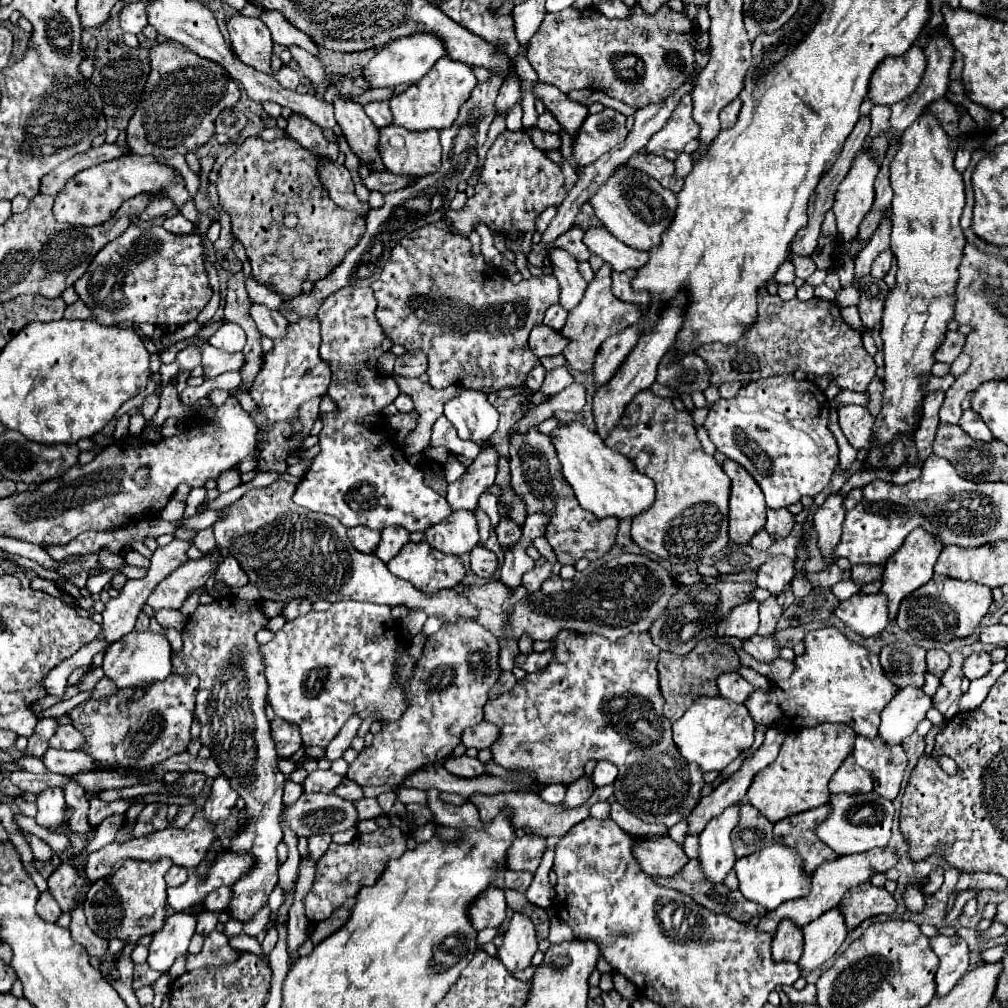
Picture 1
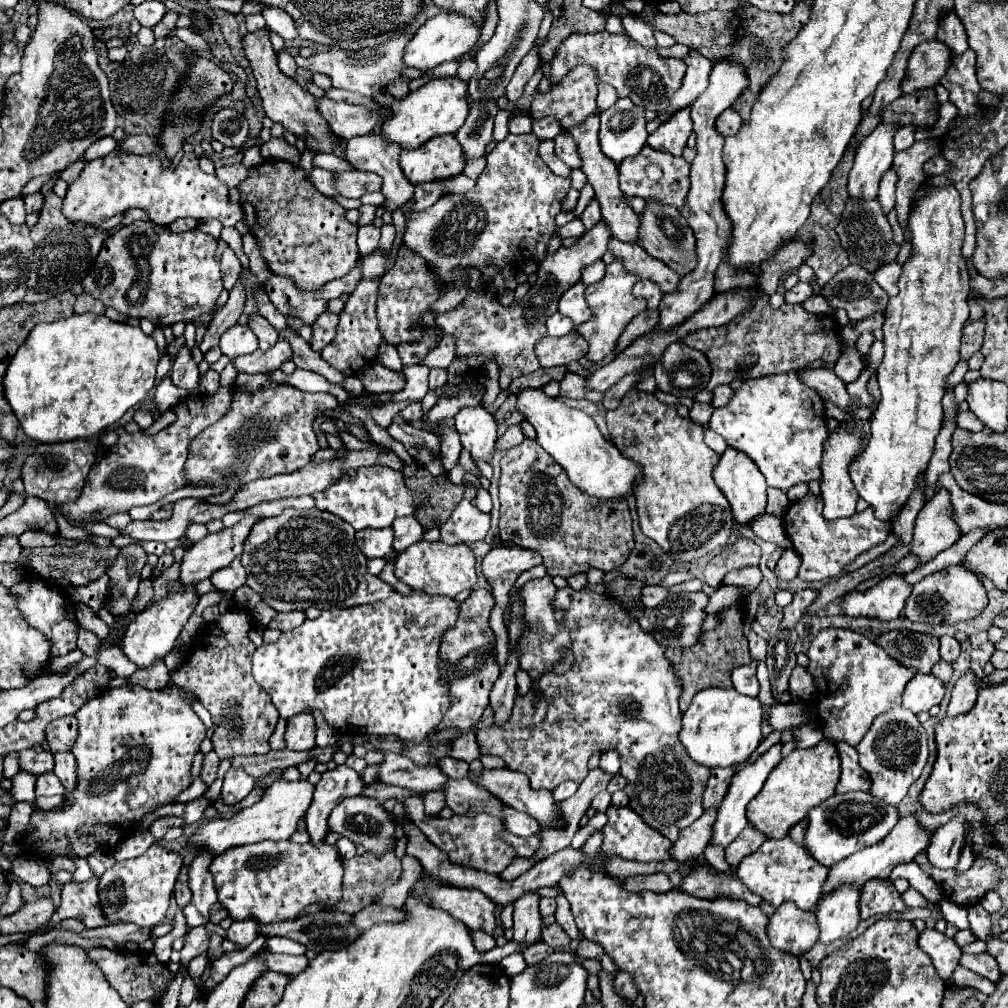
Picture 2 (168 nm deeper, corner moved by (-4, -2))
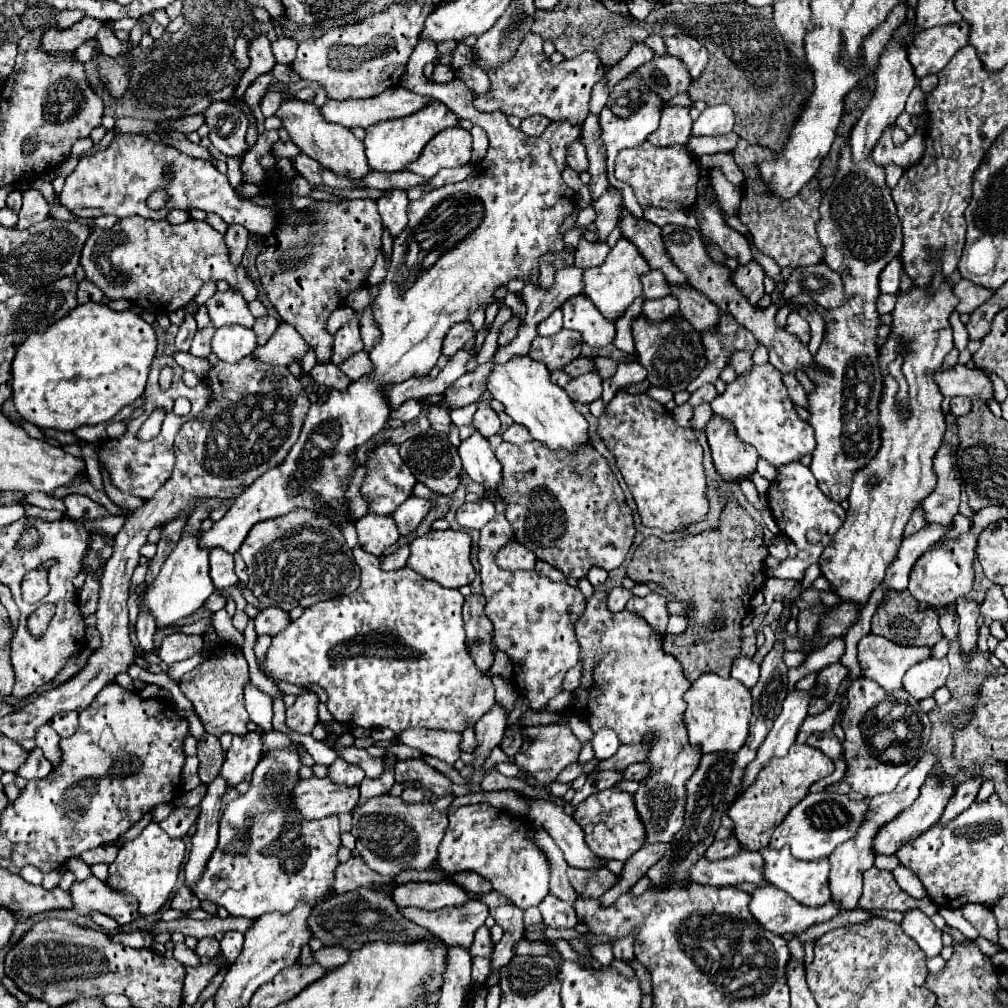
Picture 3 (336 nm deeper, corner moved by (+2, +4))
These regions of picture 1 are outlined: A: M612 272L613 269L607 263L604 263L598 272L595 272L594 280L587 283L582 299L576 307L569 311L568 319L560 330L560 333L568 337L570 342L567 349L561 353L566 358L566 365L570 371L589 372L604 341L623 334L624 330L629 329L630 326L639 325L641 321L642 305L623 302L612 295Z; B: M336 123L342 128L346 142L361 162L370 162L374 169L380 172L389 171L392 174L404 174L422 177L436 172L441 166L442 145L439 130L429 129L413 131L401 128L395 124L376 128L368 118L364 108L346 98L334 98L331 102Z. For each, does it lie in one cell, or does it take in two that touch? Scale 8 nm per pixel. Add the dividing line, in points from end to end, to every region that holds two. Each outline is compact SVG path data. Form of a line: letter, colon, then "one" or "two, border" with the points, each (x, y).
A: one
B: two, border (379, 129), (376, 152), (385, 170)

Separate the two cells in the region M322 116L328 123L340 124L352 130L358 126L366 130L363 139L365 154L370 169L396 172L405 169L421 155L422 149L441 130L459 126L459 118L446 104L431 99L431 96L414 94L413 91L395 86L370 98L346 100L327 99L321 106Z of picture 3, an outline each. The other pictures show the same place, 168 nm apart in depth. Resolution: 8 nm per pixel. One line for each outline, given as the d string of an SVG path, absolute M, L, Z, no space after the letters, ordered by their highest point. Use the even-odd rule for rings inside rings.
M398 85L370 98L350 98L342 101L327 99L325 104L321 106L321 112L328 123L340 124L343 128L349 128L350 130L358 126L366 129L374 126L374 124L379 124L379 122L417 113L429 103L430 99L431 96L414 94L413 91Z
M430 99L421 111L396 118L390 121L379 122L366 128L363 139L365 154L370 169L379 171L396 172L405 169L407 164L413 162L421 155L422 149L432 138L437 137L441 130L459 126L459 118L455 112L448 109L446 104L438 99Z

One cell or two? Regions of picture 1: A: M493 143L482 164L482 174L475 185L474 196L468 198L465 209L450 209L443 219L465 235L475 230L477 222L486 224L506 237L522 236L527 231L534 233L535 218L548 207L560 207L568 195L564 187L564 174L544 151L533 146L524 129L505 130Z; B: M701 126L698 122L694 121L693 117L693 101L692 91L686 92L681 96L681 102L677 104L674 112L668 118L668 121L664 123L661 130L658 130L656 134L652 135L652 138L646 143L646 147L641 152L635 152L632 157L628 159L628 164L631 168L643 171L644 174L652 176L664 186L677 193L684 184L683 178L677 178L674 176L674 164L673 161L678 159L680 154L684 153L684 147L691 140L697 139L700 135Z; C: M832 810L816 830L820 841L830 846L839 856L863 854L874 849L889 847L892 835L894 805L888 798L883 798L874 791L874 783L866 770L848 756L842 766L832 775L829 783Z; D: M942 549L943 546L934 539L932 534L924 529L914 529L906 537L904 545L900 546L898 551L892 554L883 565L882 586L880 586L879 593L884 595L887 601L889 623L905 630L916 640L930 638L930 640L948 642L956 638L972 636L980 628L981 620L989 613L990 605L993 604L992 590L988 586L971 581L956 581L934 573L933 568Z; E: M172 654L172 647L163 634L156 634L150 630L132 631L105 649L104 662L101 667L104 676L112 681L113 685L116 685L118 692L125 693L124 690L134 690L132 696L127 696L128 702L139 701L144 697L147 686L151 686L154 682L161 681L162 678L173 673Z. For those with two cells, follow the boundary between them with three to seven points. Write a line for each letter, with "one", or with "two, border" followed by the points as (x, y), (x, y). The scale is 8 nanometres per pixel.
A: one
B: two, border (643, 150), (666, 157), (672, 161)
C: two, border (872, 792), (835, 793), (831, 795)
D: two, border (934, 573), (899, 604), (894, 624)
E: one

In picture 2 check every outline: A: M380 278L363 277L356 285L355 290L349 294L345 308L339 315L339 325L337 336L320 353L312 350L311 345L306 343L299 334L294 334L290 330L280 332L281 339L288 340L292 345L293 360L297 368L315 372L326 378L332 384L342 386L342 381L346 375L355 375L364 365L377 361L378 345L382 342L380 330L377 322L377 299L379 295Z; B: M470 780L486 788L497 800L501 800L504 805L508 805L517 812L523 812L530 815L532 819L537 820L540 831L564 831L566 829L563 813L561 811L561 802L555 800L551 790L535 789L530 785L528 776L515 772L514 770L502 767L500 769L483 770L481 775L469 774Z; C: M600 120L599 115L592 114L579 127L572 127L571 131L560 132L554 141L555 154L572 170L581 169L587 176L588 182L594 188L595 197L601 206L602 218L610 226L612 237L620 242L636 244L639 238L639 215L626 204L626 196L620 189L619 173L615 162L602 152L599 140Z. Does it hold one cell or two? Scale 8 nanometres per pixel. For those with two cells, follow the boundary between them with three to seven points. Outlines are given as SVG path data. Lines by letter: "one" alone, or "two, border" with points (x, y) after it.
A: two, border (320, 353), (323, 359), (345, 375)
B: one
C: two, border (569, 131), (576, 142), (577, 152), (581, 160), (581, 169)

